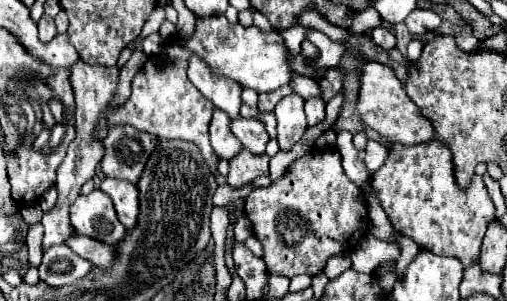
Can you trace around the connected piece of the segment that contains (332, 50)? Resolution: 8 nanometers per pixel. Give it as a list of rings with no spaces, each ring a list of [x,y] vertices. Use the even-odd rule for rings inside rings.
[[[309,28],[307,40],[319,48],[319,60],[313,64],[317,68],[335,68],[339,64],[341,56],[345,54],[345,46],[341,42],[333,42],[329,36],[325,36],[319,30]]]

